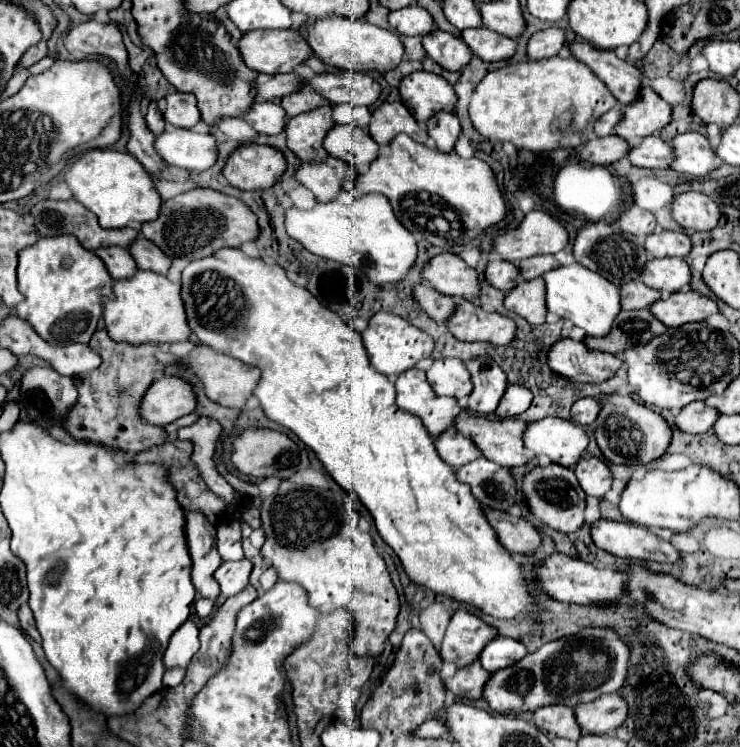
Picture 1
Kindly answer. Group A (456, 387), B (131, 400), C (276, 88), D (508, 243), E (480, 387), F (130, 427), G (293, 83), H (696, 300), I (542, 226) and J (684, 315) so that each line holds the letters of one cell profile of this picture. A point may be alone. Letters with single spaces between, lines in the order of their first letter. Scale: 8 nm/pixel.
A
B F
C G
D I
E
H J

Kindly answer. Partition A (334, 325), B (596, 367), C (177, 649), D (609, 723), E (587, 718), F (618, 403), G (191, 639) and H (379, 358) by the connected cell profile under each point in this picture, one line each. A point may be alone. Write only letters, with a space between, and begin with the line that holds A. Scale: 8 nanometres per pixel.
A
B
C G
D E
F
H

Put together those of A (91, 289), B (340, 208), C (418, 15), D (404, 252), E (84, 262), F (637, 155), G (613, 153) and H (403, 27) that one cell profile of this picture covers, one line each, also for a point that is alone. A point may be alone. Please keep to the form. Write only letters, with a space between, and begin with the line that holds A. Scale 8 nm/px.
A E
B D
C H
F
G

